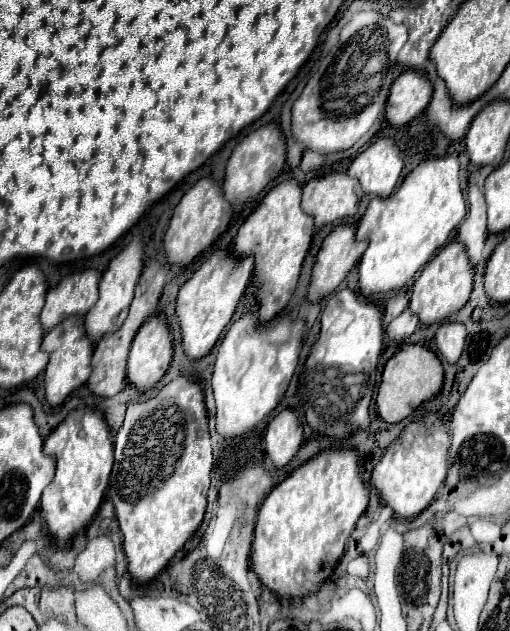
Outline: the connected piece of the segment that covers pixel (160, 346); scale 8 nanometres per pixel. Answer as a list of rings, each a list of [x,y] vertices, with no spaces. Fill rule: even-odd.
[[[150,316],[134,336],[128,356],[128,380],[144,390],[154,388],[170,366],[172,336],[164,316]]]

